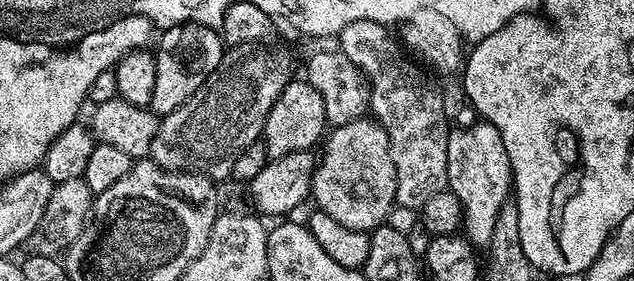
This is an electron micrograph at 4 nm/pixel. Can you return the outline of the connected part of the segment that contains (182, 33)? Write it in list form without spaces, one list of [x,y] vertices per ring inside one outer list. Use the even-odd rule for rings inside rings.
[[[193,21],[165,28],[159,37],[160,46],[154,49],[157,71],[150,109],[157,115],[163,115],[173,113],[178,107],[185,105],[198,91],[198,87],[206,83],[214,67],[218,67],[226,45],[213,26],[199,25]]]

